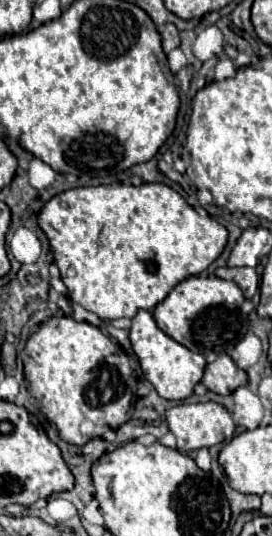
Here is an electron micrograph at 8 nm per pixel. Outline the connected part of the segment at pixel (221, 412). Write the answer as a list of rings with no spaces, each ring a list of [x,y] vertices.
[[[213,401],[175,405],[165,415],[169,431],[177,437],[177,449],[183,453],[229,441],[231,429],[235,433],[237,427],[231,413]]]

